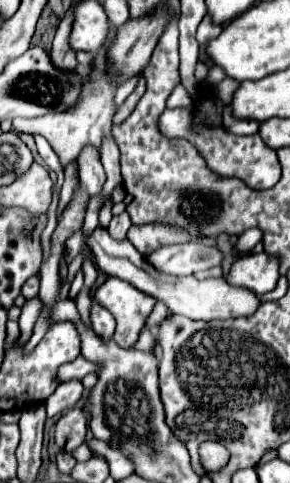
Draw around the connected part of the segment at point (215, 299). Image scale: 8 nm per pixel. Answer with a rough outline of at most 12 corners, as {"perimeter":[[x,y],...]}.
{"perimeter":[[87,235],[97,267],[189,319],[253,315],[259,297],[165,275],[129,239]]}

